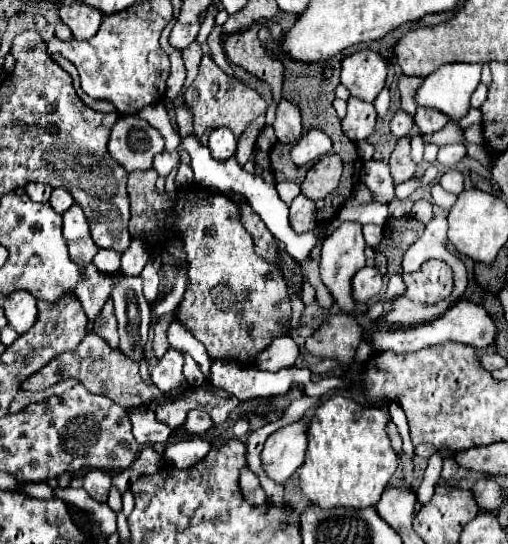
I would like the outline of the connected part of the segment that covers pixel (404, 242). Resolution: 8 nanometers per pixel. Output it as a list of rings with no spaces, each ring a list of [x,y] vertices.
[[[389,218],[385,224],[385,236],[379,246],[375,246],[375,252],[381,252],[389,266],[389,274],[399,272],[399,264],[403,260],[403,252],[421,236],[423,224],[415,218]]]

